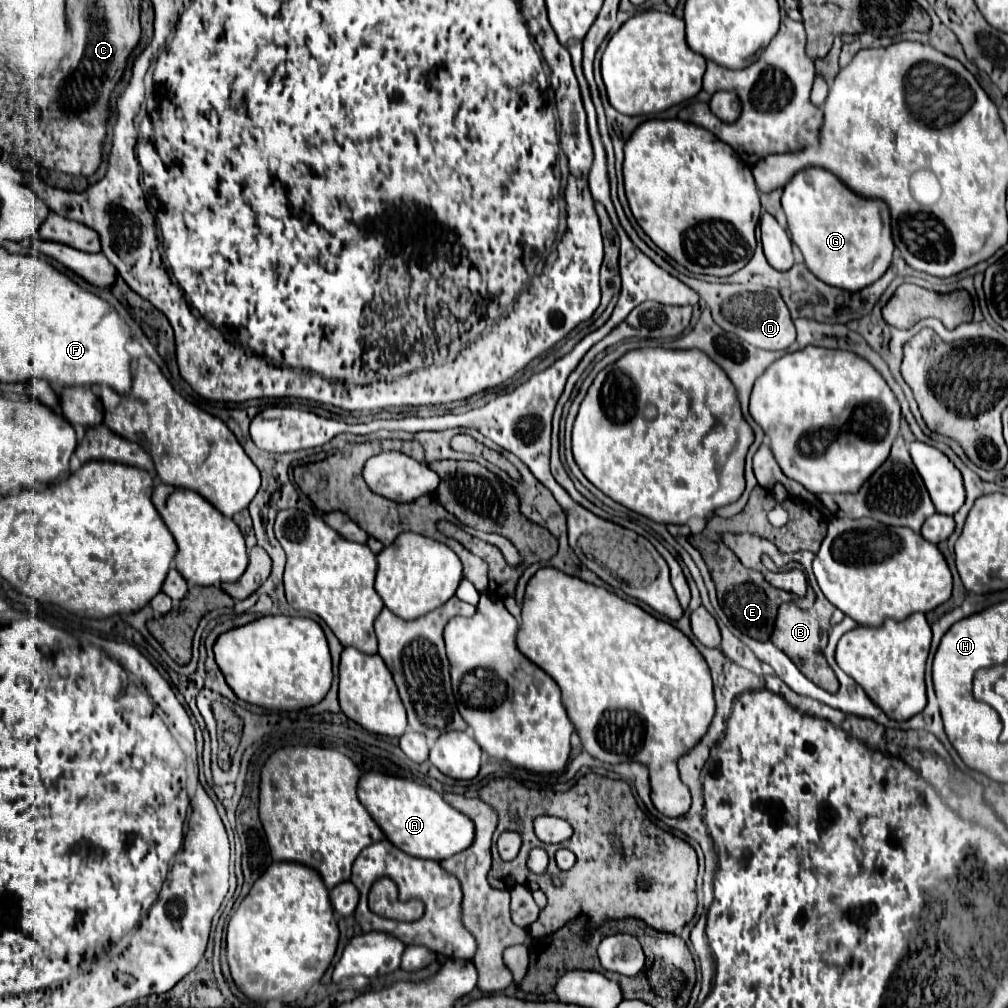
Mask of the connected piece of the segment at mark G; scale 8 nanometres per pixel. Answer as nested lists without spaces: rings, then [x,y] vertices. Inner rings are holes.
[[[821,167],[799,171],[783,189],[781,197],[791,241],[803,253],[807,269],[823,283],[845,291],[859,291],[875,283],[893,257],[891,219],[883,201],[863,199],[851,193],[833,173]]]

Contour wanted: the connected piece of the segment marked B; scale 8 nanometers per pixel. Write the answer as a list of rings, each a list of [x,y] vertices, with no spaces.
[[[813,577],[813,591],[817,595],[815,603],[811,609],[803,611],[799,609],[795,603],[785,603],[779,607],[779,615],[777,615],[777,621],[775,621],[775,631],[771,635],[771,641],[799,667],[799,671],[809,677],[815,685],[823,687],[825,691],[829,693],[835,693],[839,689],[839,681],[833,673],[833,669],[829,667],[823,651],[827,647],[827,633],[829,633],[829,619],[835,611],[835,605],[831,605],[825,595],[821,593],[821,589],[817,587],[815,583],[815,577]]]

